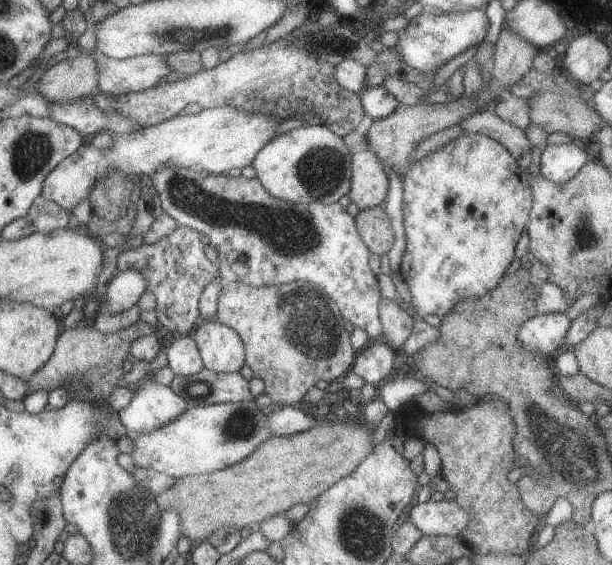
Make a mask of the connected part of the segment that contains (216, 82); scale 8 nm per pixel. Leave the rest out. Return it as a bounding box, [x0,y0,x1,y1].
[90,35,365,138]

